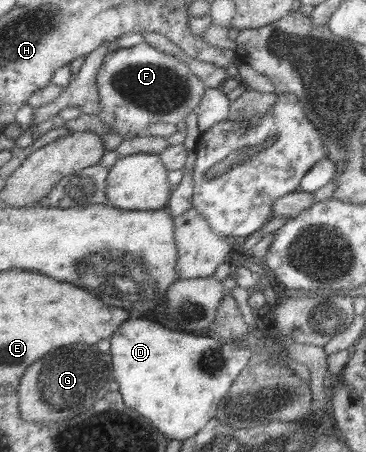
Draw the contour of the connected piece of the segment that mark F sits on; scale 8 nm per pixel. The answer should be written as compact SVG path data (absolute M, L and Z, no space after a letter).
M146 41L111 51L103 62L97 81L102 109L98 117L111 128L111 133L123 140L142 135L151 124L184 122L189 113L197 113L207 92L205 81L197 77L185 61L173 53L163 53Z

